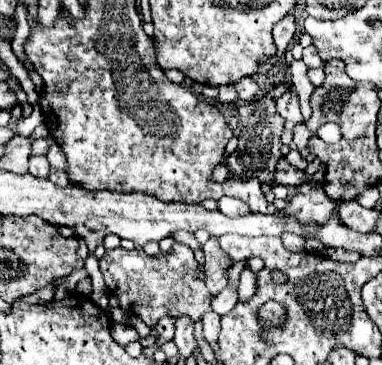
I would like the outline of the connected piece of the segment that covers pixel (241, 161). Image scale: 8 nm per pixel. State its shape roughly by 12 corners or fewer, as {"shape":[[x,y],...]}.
{"shape":[[277,84],[237,108],[239,146],[229,156],[237,178],[271,182],[281,158],[283,118]]}

